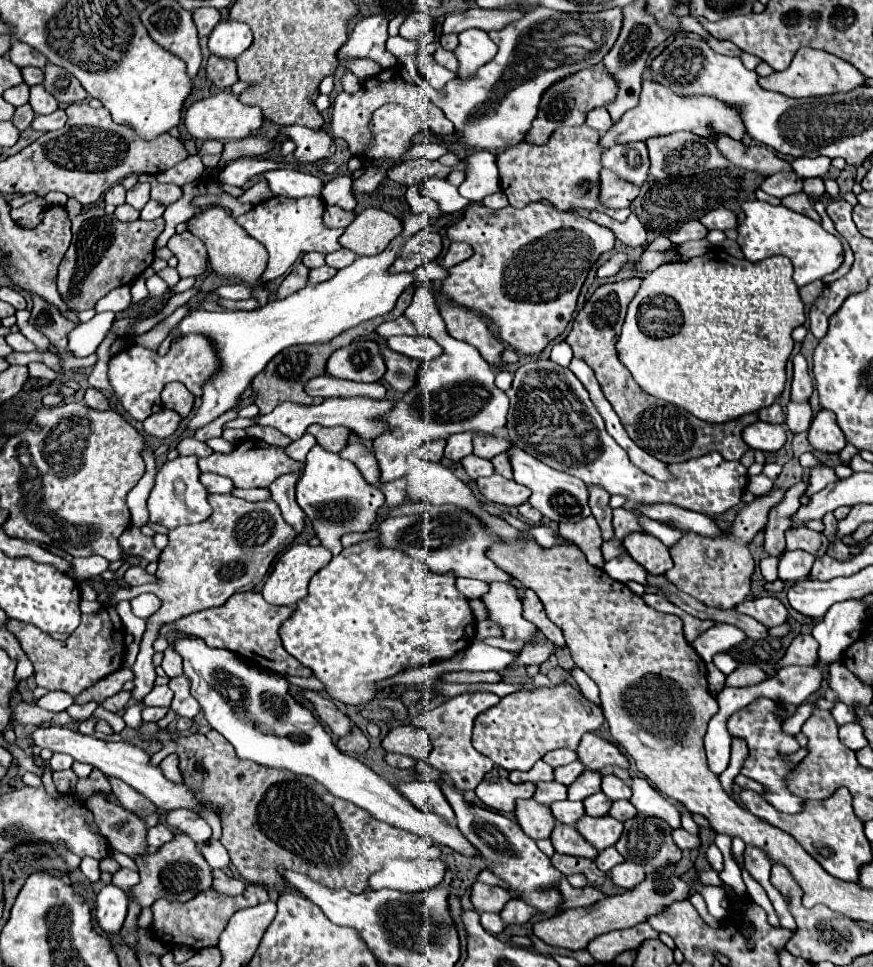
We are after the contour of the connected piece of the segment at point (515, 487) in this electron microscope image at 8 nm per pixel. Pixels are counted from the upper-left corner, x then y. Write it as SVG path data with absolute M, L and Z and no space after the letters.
M491 475L491 477L481 477L477 479L477 487L483 493L483 497L491 503L501 503L501 505L521 505L529 499L529 489L515 483L513 479L505 479L501 475Z

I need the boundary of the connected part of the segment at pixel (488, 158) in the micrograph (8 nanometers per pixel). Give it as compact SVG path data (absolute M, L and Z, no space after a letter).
M469 151L465 161L465 181L459 185L459 193L471 203L483 201L483 197L501 189L495 153Z

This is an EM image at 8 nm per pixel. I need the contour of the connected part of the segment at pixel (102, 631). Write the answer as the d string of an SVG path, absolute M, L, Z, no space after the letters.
M101 609L95 615L83 615L81 625L65 641L47 637L45 633L39 633L39 629L35 629L33 625L23 625L15 619L7 621L7 629L17 637L21 649L33 663L37 687L45 687L49 691L59 689L77 697L83 689L117 671L123 663L125 629L115 609Z

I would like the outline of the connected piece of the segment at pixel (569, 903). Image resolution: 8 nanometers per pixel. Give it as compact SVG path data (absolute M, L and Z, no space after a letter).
M565 877L559 881L559 889L561 889L563 897L565 897L565 909L591 905L591 903L601 901L603 897L607 897L603 891L595 889L593 885L585 885L585 887L581 887L581 889L575 889L575 887L569 885L569 881L567 881Z

